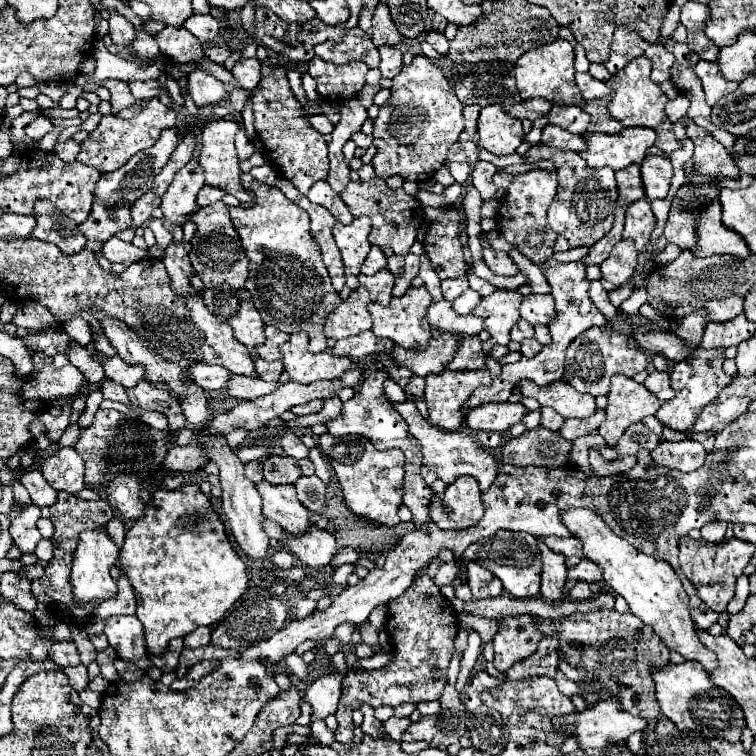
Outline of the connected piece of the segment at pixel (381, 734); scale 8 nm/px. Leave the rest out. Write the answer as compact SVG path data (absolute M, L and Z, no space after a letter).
M362 706L362 714L364 714L364 722L362 722L362 732L372 736L372 738L386 738L386 730L384 724L374 716L374 708L370 706Z

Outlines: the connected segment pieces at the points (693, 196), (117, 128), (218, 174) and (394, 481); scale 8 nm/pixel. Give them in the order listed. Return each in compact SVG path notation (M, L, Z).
M704 180L702 184L682 184L672 200L664 230L668 242L690 250L696 244L696 220L706 204L718 198L716 194L718 190L714 188L714 180Z
M158 98L148 100L142 106L140 114L134 116L132 120L124 120L124 118L116 118L116 116L102 116L102 120L96 128L94 140L86 140L82 144L82 152L78 154L78 162L96 168L102 174L112 172L112 170L120 168L122 164L126 164L134 154L150 148L158 140L162 128L170 128L170 126L172 128L176 126L176 114L168 106L164 106Z
M210 120L202 128L202 152L200 152L200 166L206 174L206 184L216 186L240 202L250 202L252 198L242 188L240 182L240 168L236 158L234 134L238 132L238 122L234 120Z
M322 434L318 442L324 458L332 466L338 476L344 502L358 516L368 520L396 526L400 522L398 508L402 506L402 480L404 480L404 454L402 450L376 450L370 440L364 436L342 436L334 438L330 434Z

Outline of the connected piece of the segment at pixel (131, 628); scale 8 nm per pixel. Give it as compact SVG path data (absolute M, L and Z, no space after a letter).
M114 616L106 622L104 634L108 644L118 652L122 660L134 662L140 670L150 670L152 662L144 648L142 624L136 616Z

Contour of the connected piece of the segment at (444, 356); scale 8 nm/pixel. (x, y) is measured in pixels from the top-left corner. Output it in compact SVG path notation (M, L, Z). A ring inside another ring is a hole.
M440 334L440 336L434 336L424 350L420 348L406 350L402 346L394 346L394 352L390 354L390 358L398 366L406 366L418 376L426 376L430 372L442 374L446 366L452 362L458 348L460 348L458 334Z

